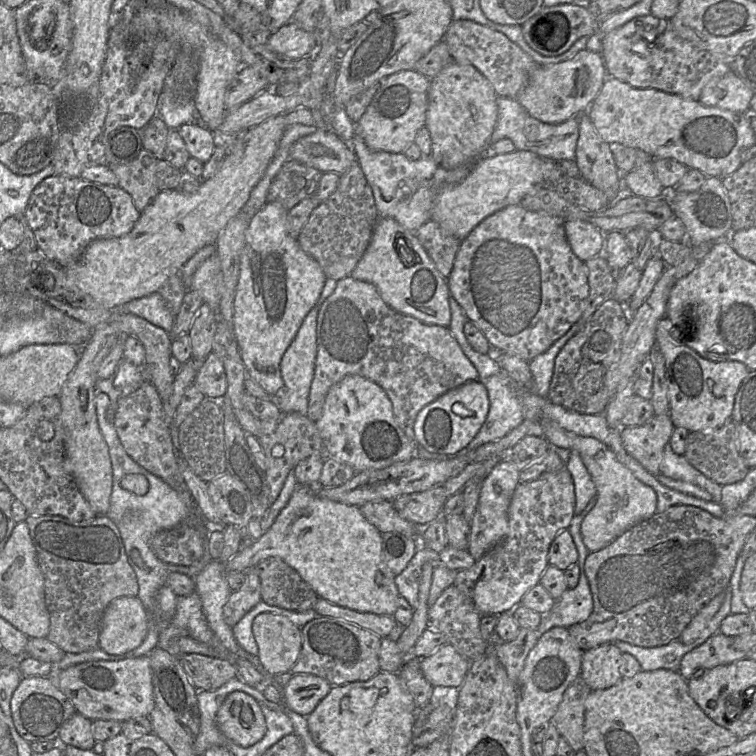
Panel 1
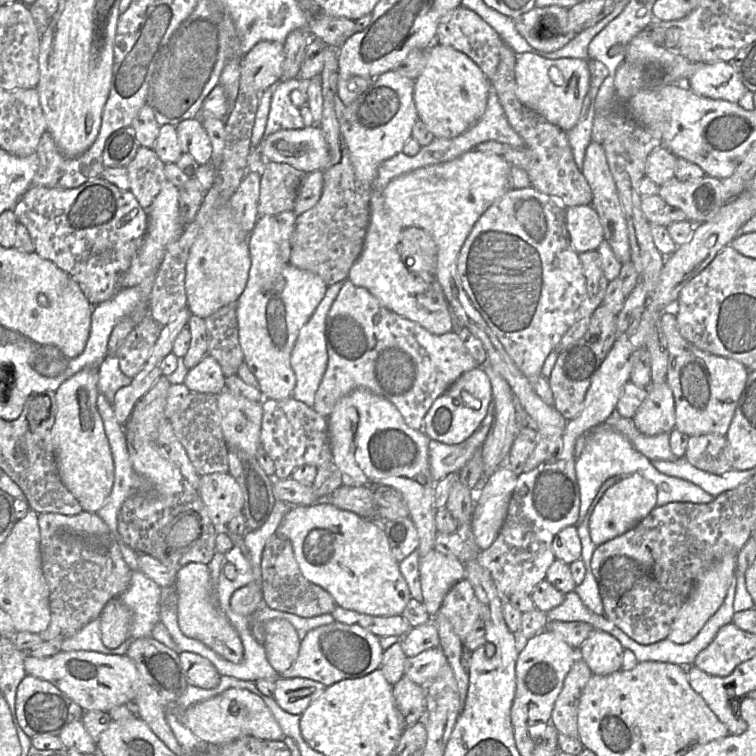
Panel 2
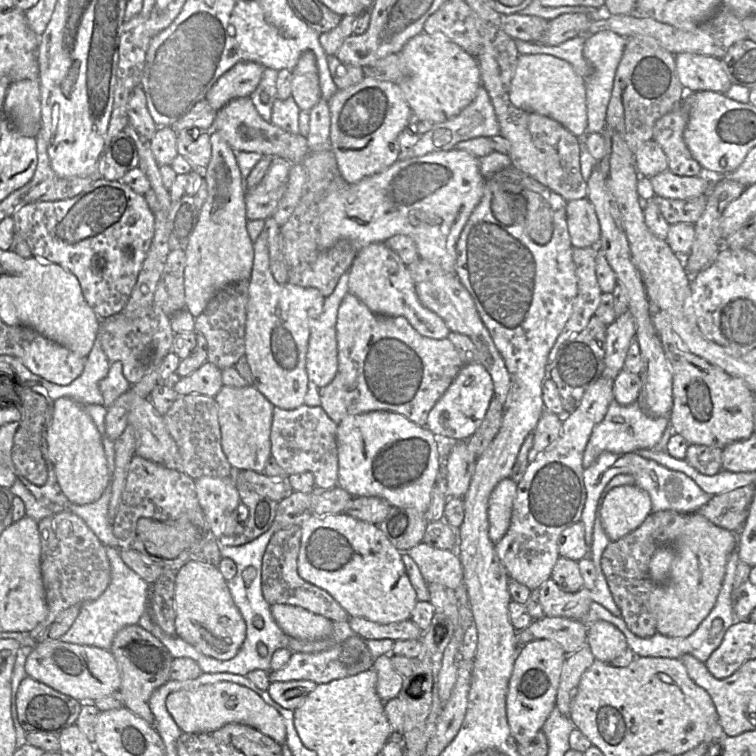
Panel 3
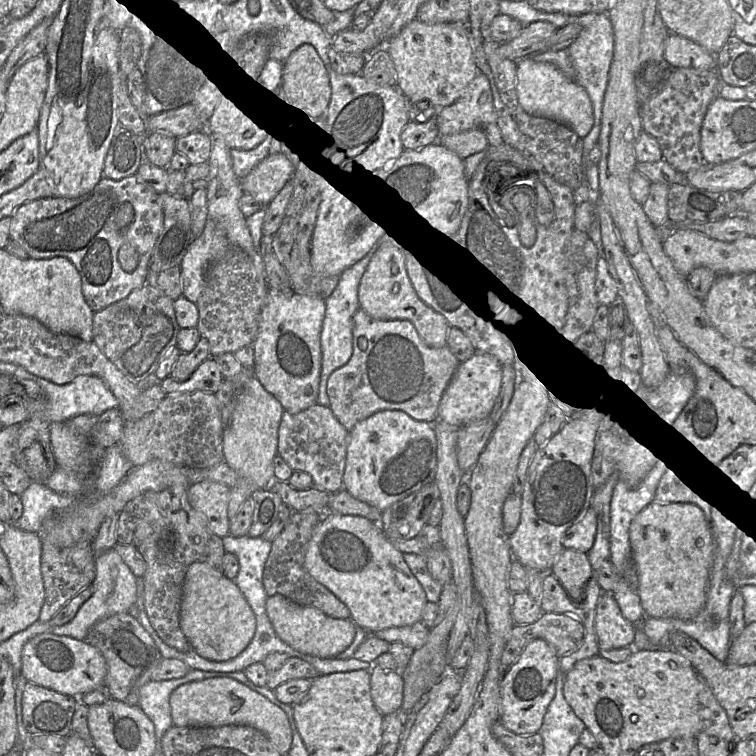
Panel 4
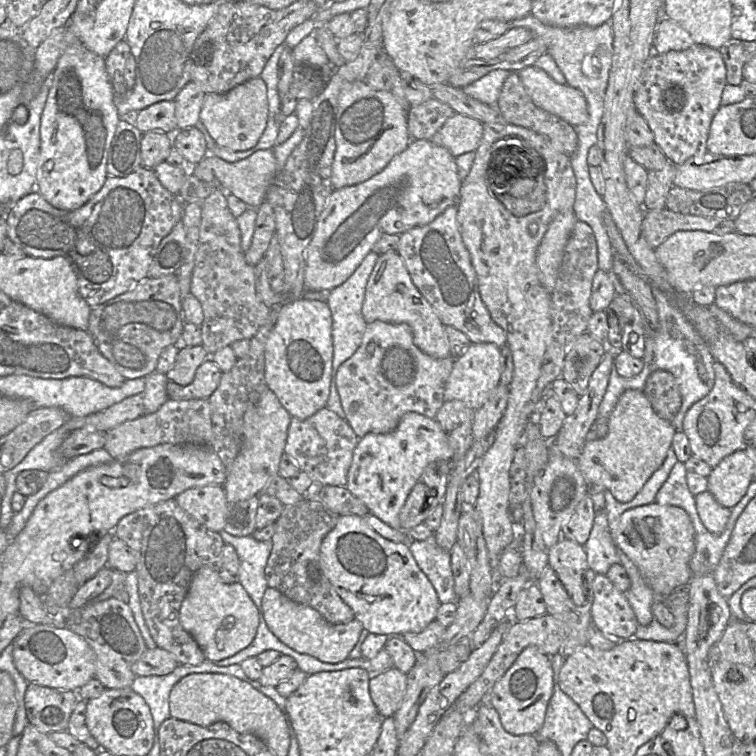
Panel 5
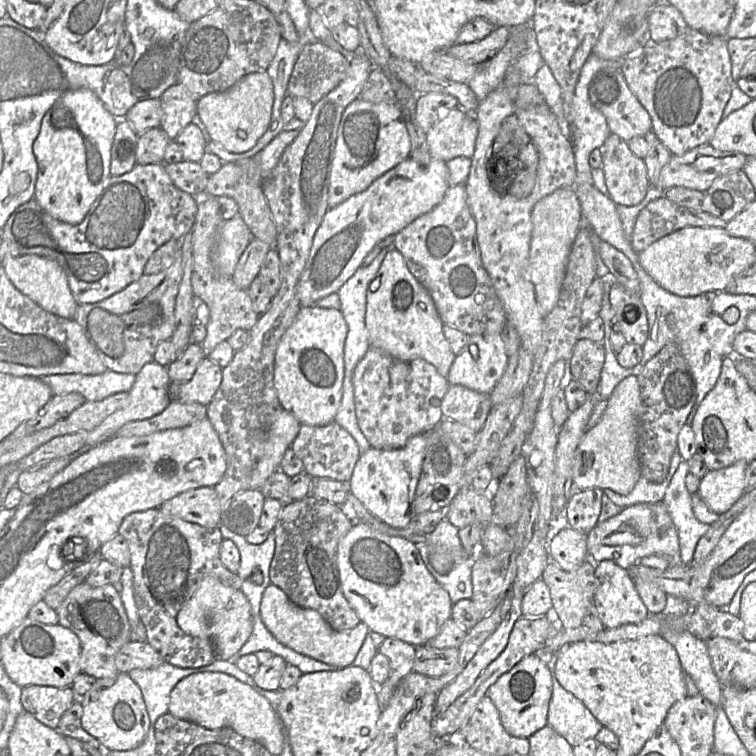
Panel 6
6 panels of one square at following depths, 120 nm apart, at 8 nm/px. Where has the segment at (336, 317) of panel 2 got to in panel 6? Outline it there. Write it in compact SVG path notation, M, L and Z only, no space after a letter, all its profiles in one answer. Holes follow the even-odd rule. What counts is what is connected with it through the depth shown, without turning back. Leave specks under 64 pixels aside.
M370 346L353 371L352 384L357 423L372 448L402 448L410 438L432 430L444 419L441 402L449 383L424 359L398 360Z

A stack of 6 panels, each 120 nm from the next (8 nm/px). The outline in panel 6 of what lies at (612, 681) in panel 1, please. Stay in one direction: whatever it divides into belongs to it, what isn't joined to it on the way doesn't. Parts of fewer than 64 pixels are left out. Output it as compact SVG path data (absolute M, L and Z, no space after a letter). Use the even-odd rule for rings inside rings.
M604 560L595 565L595 577L598 580L598 587L594 593L593 603L605 628L637 624L650 616L627 569L618 566L613 560Z

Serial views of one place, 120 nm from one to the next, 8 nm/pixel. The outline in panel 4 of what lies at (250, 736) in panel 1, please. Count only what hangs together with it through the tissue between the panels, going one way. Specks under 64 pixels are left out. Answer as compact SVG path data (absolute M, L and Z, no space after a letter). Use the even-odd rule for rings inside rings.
M208 678L183 684L169 698L172 724L177 727L220 727L243 725L263 733L283 755L287 754L292 732L286 714L268 699L231 678Z

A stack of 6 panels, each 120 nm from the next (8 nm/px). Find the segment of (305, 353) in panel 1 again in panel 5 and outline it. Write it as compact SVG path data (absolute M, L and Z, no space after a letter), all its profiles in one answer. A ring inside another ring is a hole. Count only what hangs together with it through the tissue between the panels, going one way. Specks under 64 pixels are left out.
M370 251L345 282L327 292L326 303L332 315L333 359L330 394L325 407L336 413L342 419L345 419L345 413L336 388L335 374L340 365L356 352L362 342L367 325L362 315L362 305L369 276L378 258L378 254Z

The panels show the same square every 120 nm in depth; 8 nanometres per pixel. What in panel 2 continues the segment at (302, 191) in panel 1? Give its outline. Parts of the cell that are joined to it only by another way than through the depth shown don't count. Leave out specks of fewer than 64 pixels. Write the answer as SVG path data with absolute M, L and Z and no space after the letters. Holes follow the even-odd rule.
M266 161L260 180L259 217L292 211L305 177L304 171L287 163Z

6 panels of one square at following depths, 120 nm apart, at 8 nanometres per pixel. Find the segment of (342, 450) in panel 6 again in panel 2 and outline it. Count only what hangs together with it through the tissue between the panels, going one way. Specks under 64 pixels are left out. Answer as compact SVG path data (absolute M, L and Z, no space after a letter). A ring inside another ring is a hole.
M293 398L284 400L264 399L263 417L260 432L261 448L273 460L275 473L273 479L284 480L302 465L317 468L332 461L327 418L319 415L301 401Z

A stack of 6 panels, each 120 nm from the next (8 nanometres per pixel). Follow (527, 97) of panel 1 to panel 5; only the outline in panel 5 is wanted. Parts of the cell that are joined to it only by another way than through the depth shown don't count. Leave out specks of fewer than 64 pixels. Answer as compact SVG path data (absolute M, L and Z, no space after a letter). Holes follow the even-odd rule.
M535 66L522 69L518 75L536 106L573 127L586 123L587 103L581 91L555 82L545 71Z

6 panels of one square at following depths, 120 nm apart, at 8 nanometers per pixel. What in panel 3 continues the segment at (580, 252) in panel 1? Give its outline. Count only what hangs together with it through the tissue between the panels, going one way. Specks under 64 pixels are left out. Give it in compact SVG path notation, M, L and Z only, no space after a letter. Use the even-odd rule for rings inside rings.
M589 199L570 200L566 206L567 226L572 246L596 247L600 240L600 224Z

